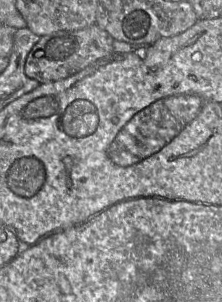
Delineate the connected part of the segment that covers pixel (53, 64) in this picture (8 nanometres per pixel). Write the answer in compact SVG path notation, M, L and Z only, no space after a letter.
M97 24L80 30L57 31L41 36L26 58L25 75L40 84L66 79L95 61L112 54L113 41L114 38Z

